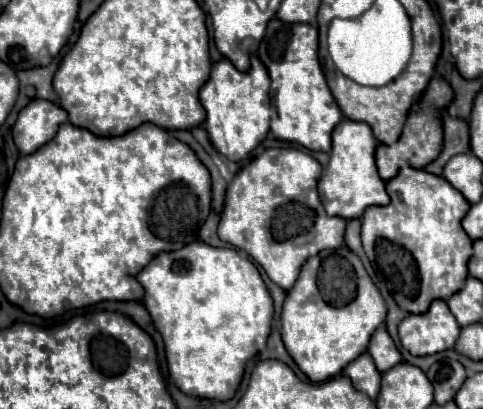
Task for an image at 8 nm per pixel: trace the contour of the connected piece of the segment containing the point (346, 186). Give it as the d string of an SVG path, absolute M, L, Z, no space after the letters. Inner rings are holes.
M347 118L337 124L337 128L333 130L331 160L319 180L319 196L329 216L341 216L345 220L353 220L353 218L361 218L369 206L389 204L385 182L377 174L375 148L377 148L377 140L369 124L353 122Z

